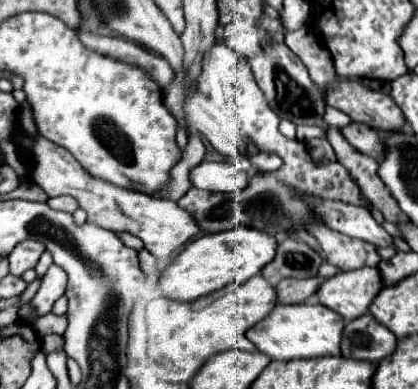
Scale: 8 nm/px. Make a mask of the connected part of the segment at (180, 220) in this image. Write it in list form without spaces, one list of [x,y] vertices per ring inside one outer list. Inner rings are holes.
[[[38,136],[32,144],[32,152],[28,152],[32,162],[32,170],[28,178],[36,182],[48,196],[72,196],[78,206],[88,214],[88,222],[112,232],[130,232],[144,242],[156,258],[166,258],[184,246],[190,238],[194,238],[200,228],[194,224],[194,218],[182,210],[172,200],[158,200],[146,196],[142,192],[130,192],[124,188],[114,188],[112,184],[102,184],[100,180],[90,178],[90,174],[74,160],[74,156],[66,148],[58,148],[58,144]]]

